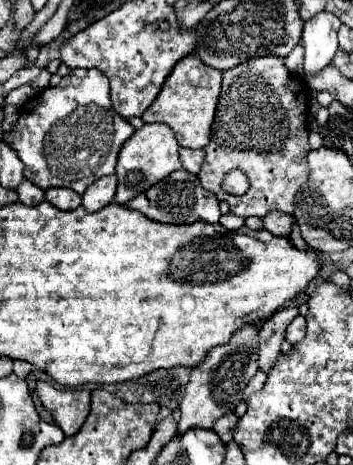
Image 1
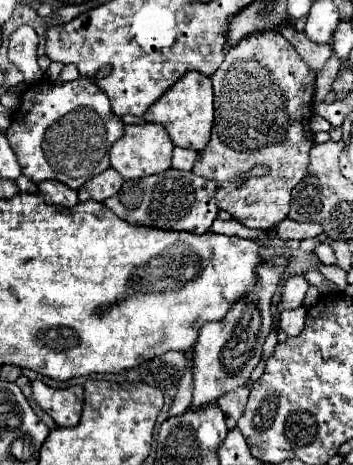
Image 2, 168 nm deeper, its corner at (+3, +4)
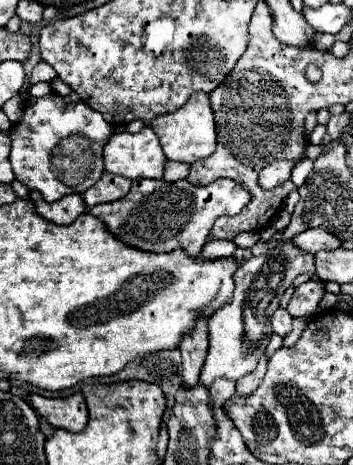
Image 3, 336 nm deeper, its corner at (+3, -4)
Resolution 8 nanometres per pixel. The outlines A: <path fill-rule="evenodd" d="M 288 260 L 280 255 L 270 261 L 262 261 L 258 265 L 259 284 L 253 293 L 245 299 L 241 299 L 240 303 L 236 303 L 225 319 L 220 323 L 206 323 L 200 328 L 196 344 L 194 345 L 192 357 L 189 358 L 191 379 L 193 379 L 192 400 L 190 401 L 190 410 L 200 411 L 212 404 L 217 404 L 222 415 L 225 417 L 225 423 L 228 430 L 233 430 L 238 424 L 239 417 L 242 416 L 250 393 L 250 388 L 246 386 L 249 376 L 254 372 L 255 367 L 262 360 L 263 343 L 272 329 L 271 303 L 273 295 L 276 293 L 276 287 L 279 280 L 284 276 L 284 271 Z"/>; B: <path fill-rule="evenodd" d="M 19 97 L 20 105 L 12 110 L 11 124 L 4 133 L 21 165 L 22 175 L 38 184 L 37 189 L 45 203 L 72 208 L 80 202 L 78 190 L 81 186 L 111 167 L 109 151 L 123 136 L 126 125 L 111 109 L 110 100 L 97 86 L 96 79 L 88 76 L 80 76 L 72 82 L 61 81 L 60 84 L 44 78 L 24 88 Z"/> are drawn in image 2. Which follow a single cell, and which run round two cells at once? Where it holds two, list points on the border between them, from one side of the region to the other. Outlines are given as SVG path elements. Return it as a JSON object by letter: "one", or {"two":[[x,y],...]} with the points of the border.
{"A":{"two":[[245,385],[229,391],[215,403]]},"B":{"two":[[38,184],[44,179],[52,179],[61,181],[77,191]]}}

